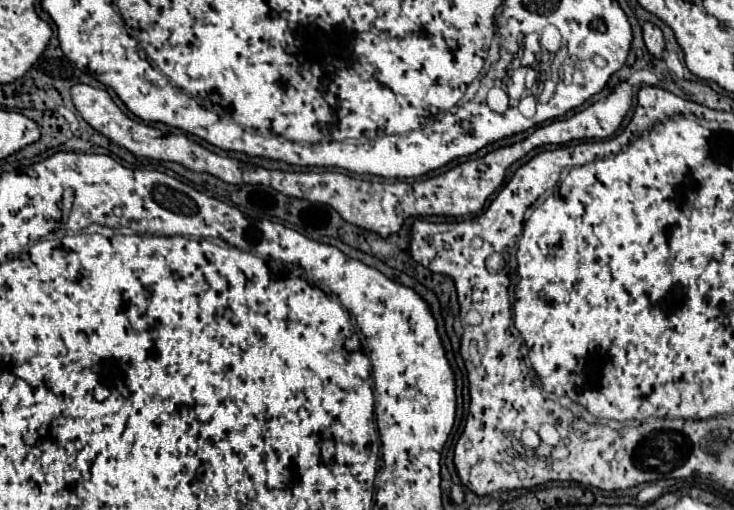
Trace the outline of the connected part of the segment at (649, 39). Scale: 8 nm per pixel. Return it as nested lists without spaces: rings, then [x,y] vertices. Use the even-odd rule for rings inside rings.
[[[647,22],[647,24],[643,26],[643,38],[645,38],[645,46],[647,46],[649,54],[651,54],[653,58],[661,58],[663,52],[665,52],[663,32],[661,32],[657,26],[653,26],[653,24]]]

